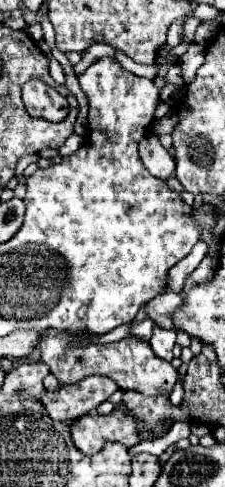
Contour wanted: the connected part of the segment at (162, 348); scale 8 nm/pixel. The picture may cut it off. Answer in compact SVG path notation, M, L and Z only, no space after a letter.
M155 326L149 344L151 344L153 352L155 352L159 358L171 362L171 360L173 360L173 352L171 352L171 350L173 350L173 344L175 344L175 330L165 330L165 328L161 328L161 326Z

